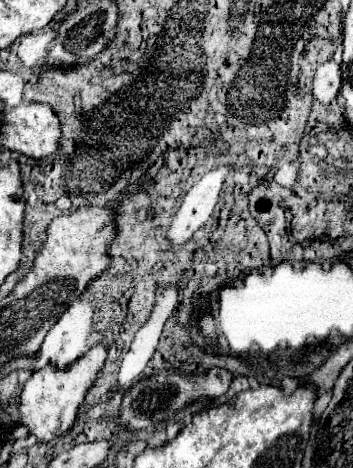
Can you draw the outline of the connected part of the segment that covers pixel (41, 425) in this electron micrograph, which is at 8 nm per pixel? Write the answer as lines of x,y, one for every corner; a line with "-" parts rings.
96,344
90,348
90,352
84,358
76,360
70,370
58,370
48,364
30,376
30,380
24,384
24,390
20,394
18,410
20,410
20,424
28,428
28,434
34,436
38,444
50,442
72,428
76,410
82,404
88,388
94,384
100,368
104,366
106,356
108,356
106,346

